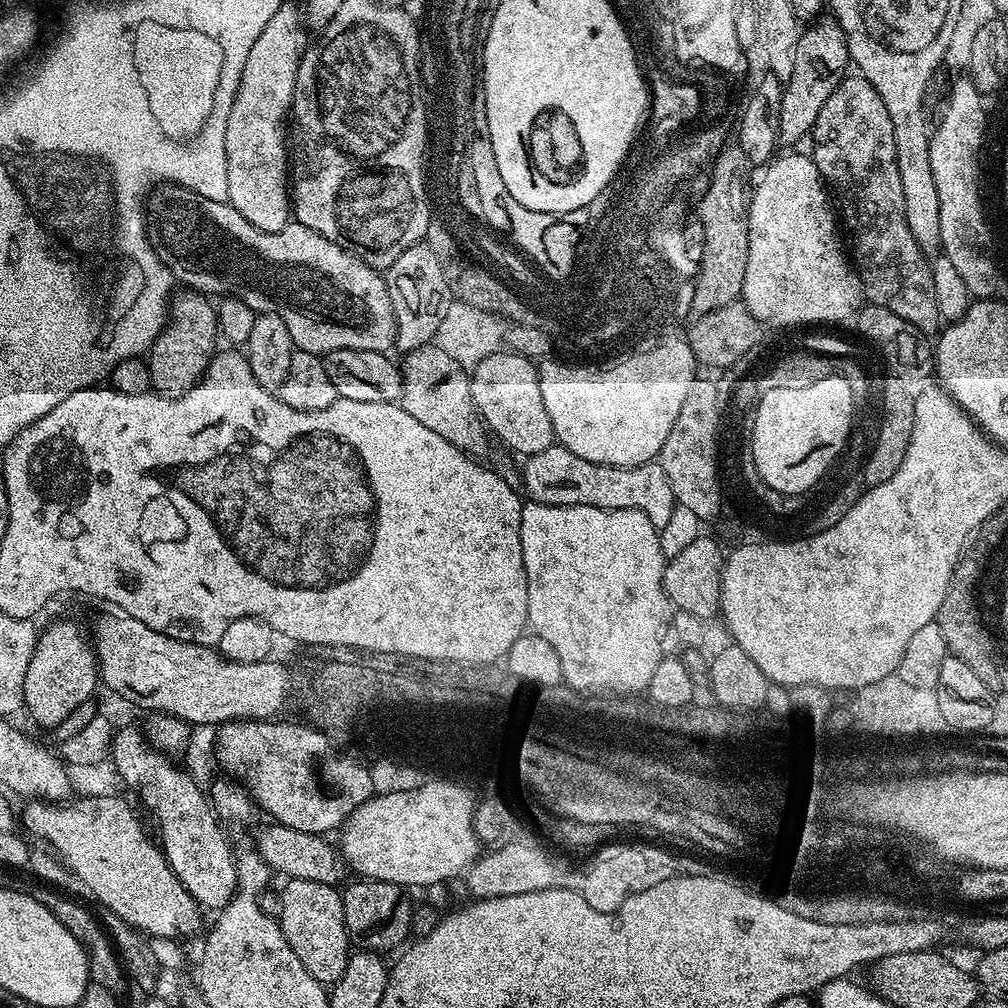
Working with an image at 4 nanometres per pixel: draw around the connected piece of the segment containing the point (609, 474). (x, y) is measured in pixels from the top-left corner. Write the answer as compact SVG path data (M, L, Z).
M553 446L542 450L542 454L527 457L522 464L522 488L529 492L538 504L554 506L578 506L589 504L599 508L614 510L638 510L650 518L657 530L670 522L670 514L676 509L676 499L670 490L670 478L662 470L659 462L649 462L623 468L609 464L586 462L570 450Z

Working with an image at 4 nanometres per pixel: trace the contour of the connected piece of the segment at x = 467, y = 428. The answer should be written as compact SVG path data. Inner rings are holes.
M436 342L405 352L402 359L404 381L400 400L406 414L410 414L410 418L418 418L418 422L434 430L434 434L442 434L442 438L458 446L458 450L473 458L483 457L490 436L472 401L470 376L465 365L446 354L446 350Z

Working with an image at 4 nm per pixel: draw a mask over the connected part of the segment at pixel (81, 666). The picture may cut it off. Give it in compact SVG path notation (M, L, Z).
M56 620L39 633L24 683L24 708L34 723L55 730L66 714L93 699L96 684L98 688L98 661L93 645L74 621Z

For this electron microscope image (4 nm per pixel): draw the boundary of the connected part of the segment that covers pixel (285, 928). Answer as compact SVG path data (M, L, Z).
M289 879L284 889L279 889L281 902L280 929L290 942L290 950L298 954L298 962L310 970L318 983L332 986L343 974L350 957L350 941L346 922L342 918L342 892L331 884L308 880Z

